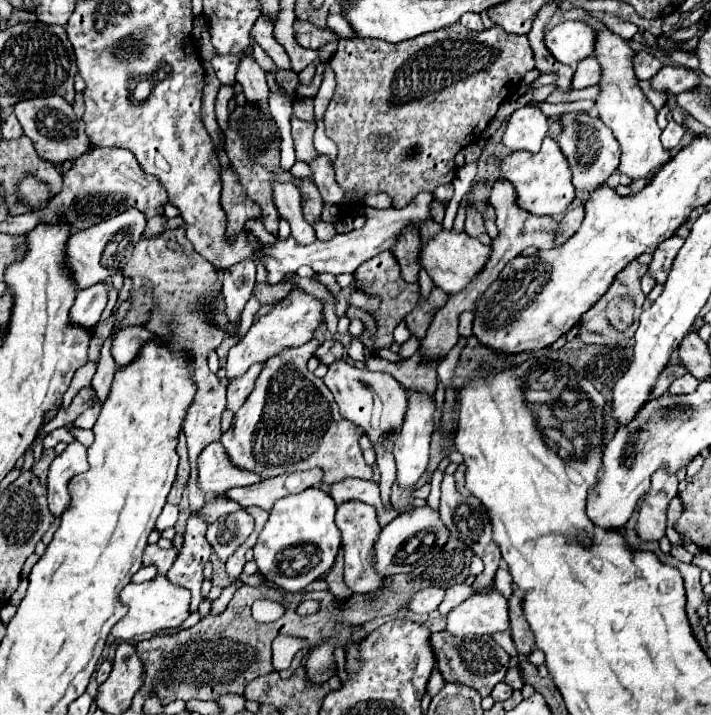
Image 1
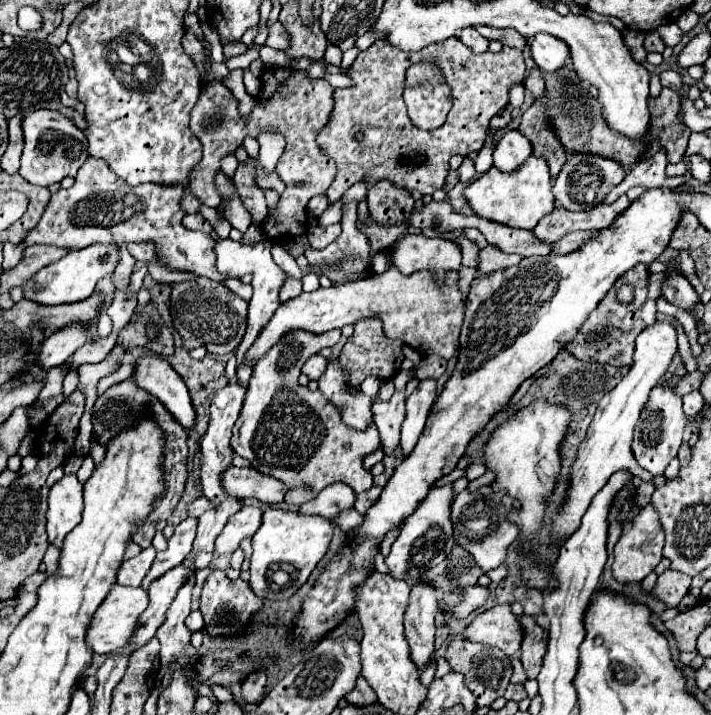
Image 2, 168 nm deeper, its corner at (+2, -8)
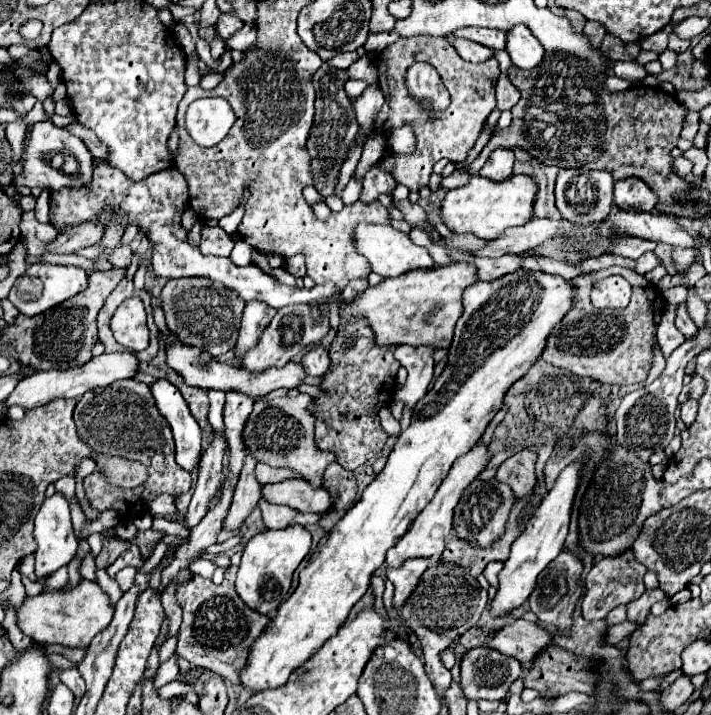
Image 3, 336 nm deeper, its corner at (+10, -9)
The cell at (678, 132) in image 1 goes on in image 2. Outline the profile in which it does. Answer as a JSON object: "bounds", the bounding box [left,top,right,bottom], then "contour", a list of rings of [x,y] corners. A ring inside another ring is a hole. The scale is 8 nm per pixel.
{"bounds":[602,148,686,204],"contour":[[[660,148],[659,152],[656,152],[654,158],[650,160],[642,160],[642,162],[636,162],[626,174],[626,178],[604,198],[602,204],[612,204],[616,198],[620,198],[622,194],[628,192],[628,188],[632,186],[642,186],[642,188],[676,188],[676,186],[682,186],[686,180],[682,176],[678,178],[668,178],[664,174],[664,168],[666,168],[668,160],[666,160],[666,148]]]}

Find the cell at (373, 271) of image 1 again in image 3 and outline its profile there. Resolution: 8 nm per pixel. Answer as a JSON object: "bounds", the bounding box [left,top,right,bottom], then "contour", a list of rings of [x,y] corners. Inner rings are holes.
{"bounds":[310,317,400,471],"contour":[[[340,317],[336,337],[330,345],[330,369],[322,377],[320,389],[326,397],[314,397],[310,413],[316,417],[314,443],[320,451],[332,451],[336,463],[346,471],[356,471],[368,459],[380,455],[386,445],[386,431],[380,427],[378,411],[392,403],[396,371],[400,369],[394,359],[396,347],[380,347],[374,339],[372,327],[364,317]]]}

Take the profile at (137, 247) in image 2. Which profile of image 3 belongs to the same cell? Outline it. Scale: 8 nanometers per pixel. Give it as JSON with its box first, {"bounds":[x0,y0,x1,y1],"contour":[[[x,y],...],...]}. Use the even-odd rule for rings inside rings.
{"bounds":[108,245,132,267],"contour":[[[120,245],[114,249],[112,255],[108,255],[108,261],[114,265],[114,267],[128,267],[130,265],[130,257],[132,257],[132,251],[128,245]]]}

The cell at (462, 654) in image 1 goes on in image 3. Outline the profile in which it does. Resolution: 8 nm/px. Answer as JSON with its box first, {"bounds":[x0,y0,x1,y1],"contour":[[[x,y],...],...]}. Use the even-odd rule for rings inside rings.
{"bounds":[460,647,522,699],"contour":[[[490,647],[470,649],[462,659],[460,685],[468,699],[504,699],[510,685],[522,675],[518,659]]]}

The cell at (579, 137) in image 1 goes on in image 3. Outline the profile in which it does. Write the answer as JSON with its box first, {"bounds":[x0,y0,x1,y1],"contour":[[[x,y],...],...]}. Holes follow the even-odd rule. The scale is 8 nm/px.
{"bounds":[556,169,614,225],"contour":[[[560,169],[558,181],[556,181],[556,205],[562,213],[562,219],[576,223],[576,225],[588,225],[588,223],[600,223],[610,215],[610,209],[614,205],[614,179],[606,171],[580,171],[580,169]]]}

